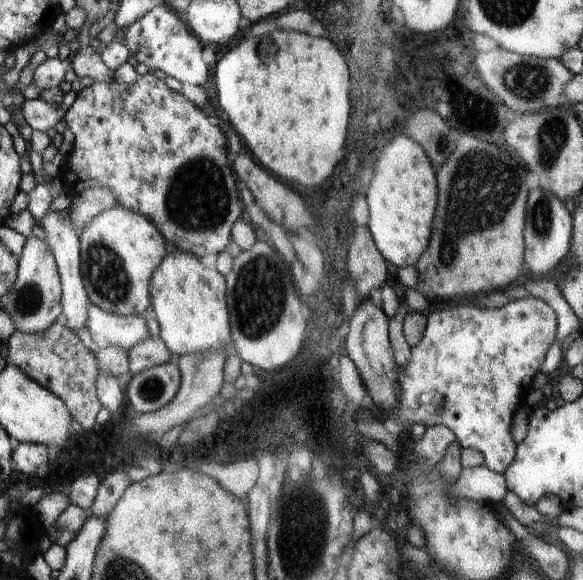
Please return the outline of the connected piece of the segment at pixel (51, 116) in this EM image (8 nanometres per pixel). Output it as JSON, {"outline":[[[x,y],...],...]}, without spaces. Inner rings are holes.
{"outline":[[[41,99],[25,100],[21,106],[23,120],[28,126],[31,126],[33,130],[45,132],[48,129],[54,130],[56,124],[63,120],[64,112],[61,109],[60,104],[54,102],[45,102]]]}

